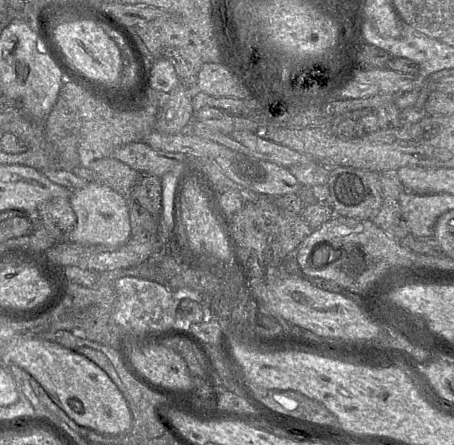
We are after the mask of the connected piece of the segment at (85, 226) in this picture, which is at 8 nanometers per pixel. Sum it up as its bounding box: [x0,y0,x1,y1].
[67,181,131,246]

